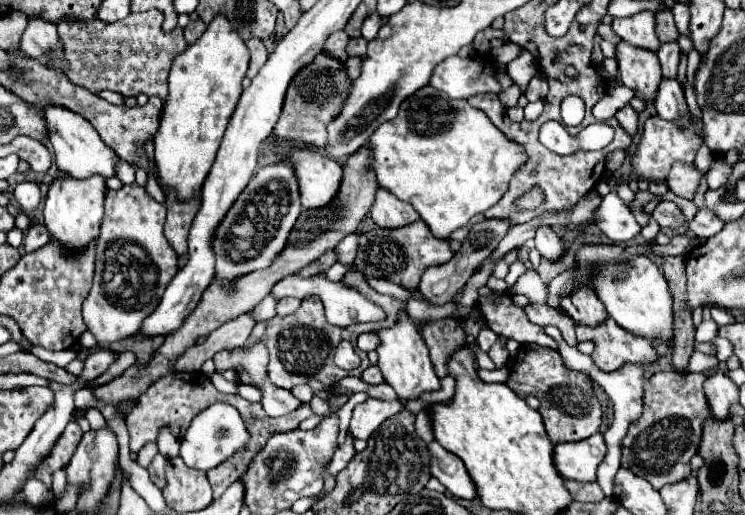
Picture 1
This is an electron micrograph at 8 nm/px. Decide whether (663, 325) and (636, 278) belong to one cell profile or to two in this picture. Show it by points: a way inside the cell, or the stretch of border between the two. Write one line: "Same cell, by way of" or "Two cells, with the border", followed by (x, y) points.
Same cell, by way of (643, 302)

